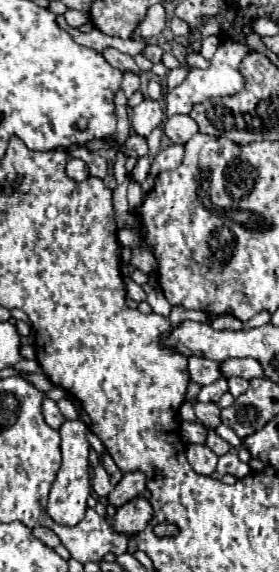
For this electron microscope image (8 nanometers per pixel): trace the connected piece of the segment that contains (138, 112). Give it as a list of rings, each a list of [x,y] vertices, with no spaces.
[[[144,99],[140,105],[132,109],[132,127],[142,137],[148,137],[152,129],[156,129],[162,121],[164,121],[162,107],[154,99]]]

